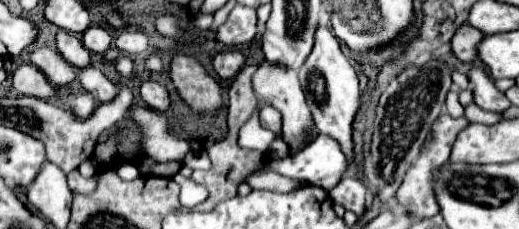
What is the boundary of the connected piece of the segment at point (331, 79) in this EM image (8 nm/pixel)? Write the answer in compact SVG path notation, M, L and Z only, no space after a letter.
M318 27L314 49L312 49L310 57L306 59L306 63L302 65L298 77L300 77L302 89L306 93L306 103L314 115L318 131L338 139L348 161L352 161L352 135L350 135L352 127L350 125L352 125L352 119L360 105L358 103L358 97L360 97L358 73L352 69L352 65L344 57L338 39L326 27Z

